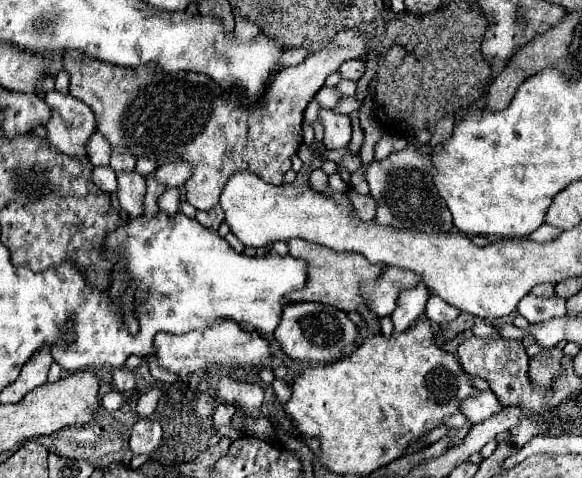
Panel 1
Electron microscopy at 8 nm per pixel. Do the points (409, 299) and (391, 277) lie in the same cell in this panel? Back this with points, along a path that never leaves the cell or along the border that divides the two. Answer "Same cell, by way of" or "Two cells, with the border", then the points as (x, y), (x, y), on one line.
Two cells, with the border (390, 316), (390, 314), (392, 314), (392, 312), (395, 310), (395, 307), (397, 306), (399, 295), (404, 290), (417, 288), (421, 283), (423, 283)

